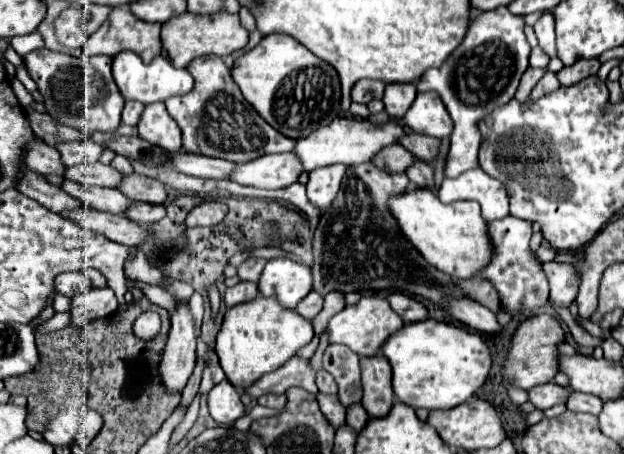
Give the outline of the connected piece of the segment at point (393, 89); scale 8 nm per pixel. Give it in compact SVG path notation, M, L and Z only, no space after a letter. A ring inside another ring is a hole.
M396 82L396 84L386 84L386 92L384 92L384 106L386 106L386 112L392 116L392 118L402 118L408 108L412 106L416 98L416 86L414 84L402 84L402 82Z

